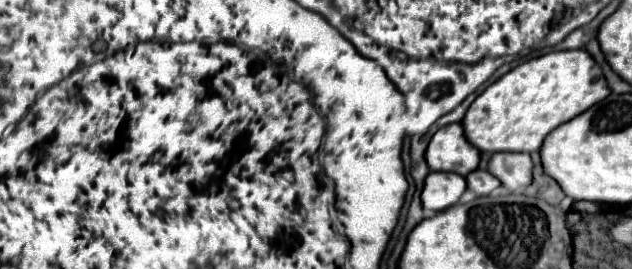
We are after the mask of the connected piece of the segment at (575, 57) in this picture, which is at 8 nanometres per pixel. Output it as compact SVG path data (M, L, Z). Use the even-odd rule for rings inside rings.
M564 50L564 52L548 52L540 58L528 60L502 78L498 78L494 84L490 84L468 108L462 124L466 138L480 148L482 152L538 152L546 134L550 134L560 124L576 118L590 106L598 104L610 94L610 88L606 84L606 78L602 74L602 68L594 62L594 58L584 50Z

